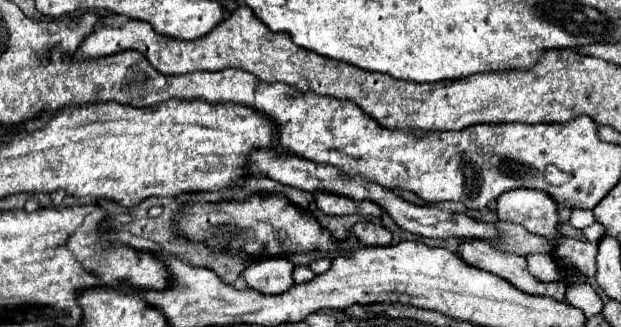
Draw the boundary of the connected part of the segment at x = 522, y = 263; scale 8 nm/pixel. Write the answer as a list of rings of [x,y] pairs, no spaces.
[[[464,239],[458,245],[458,257],[482,271],[494,273],[502,277],[504,281],[512,283],[516,289],[530,293],[530,295],[542,295],[556,301],[564,301],[566,287],[564,283],[542,283],[536,277],[528,273],[526,257],[512,255],[512,253],[498,253],[498,249],[490,249],[488,241],[482,239]]]

